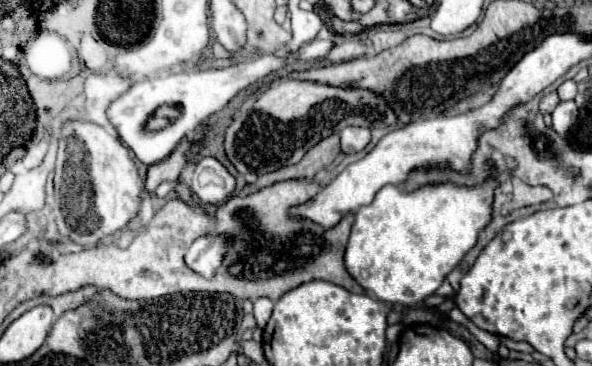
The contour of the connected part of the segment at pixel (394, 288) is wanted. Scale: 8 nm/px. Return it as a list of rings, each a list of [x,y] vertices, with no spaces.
[[[451,183],[405,193],[385,185],[373,203],[359,209],[345,249],[349,275],[373,297],[389,305],[413,307],[433,295],[449,271],[475,245],[477,233],[491,219],[495,183],[457,187]]]

